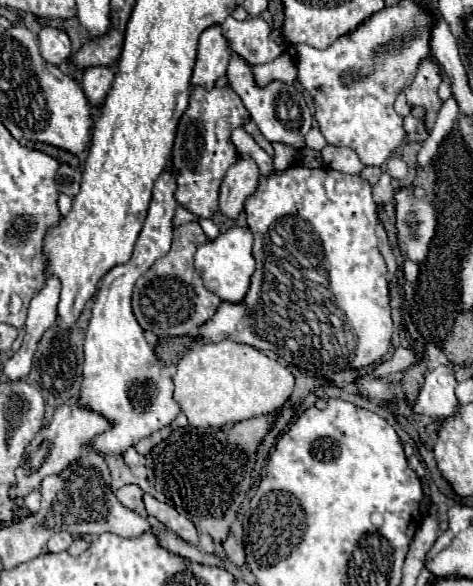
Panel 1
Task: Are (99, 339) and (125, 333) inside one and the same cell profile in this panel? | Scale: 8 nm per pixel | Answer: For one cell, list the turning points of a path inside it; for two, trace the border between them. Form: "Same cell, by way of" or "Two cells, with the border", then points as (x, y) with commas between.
Same cell, by way of (112, 336)

